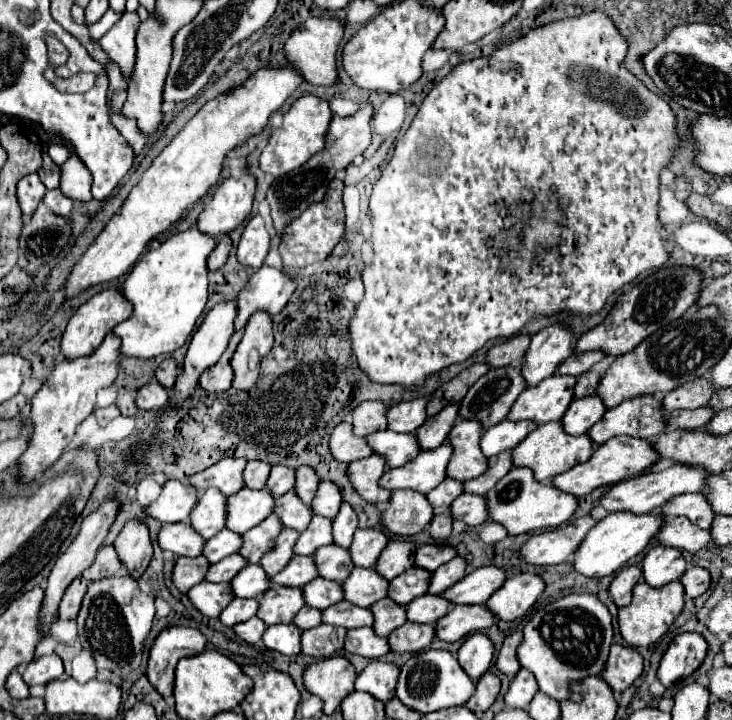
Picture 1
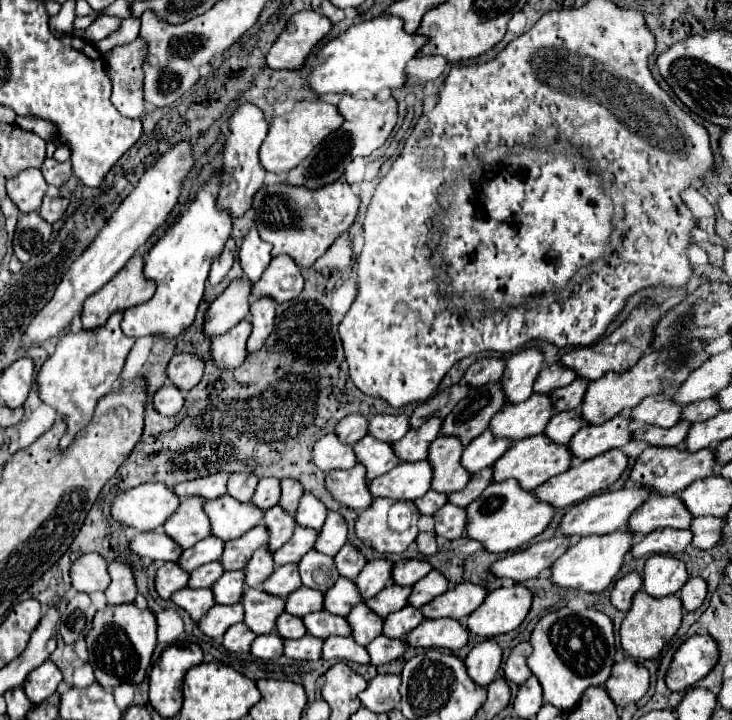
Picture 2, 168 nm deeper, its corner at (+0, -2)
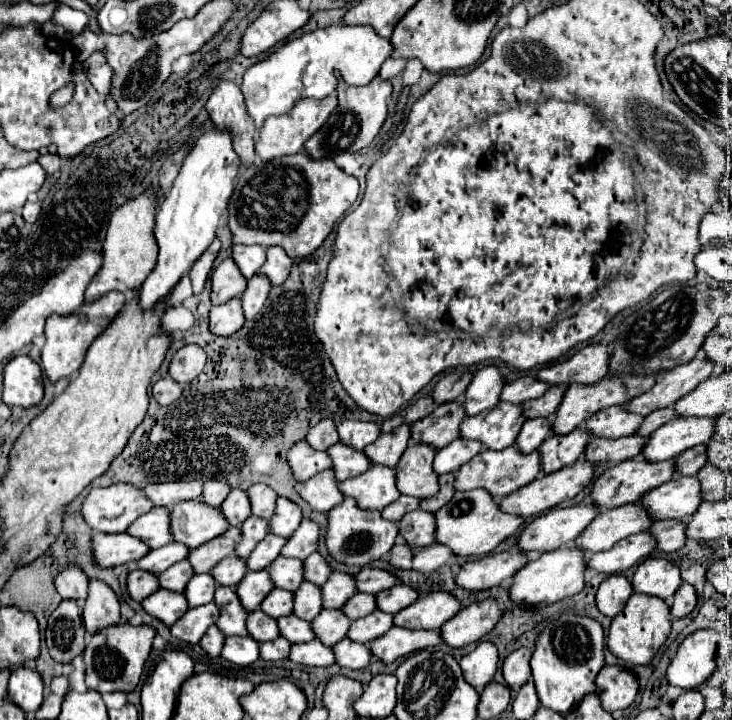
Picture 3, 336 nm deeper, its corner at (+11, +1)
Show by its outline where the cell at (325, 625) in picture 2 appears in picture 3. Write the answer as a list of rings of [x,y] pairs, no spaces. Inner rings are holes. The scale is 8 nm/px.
[[[285,615],[281,619],[277,619],[279,623],[279,631],[283,637],[287,637],[291,643],[307,643],[315,639],[313,627],[309,621],[301,621],[293,615]]]

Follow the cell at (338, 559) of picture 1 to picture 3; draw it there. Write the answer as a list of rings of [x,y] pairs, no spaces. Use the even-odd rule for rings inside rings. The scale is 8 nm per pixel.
[[[277,557],[269,565],[269,575],[273,577],[275,587],[297,591],[297,585],[305,581],[305,567],[303,567],[303,561],[297,561],[291,557]]]

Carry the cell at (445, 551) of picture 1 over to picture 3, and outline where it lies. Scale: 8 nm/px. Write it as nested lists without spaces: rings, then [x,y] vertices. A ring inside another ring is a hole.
[[[365,567],[361,569],[357,575],[357,591],[363,591],[363,593],[381,593],[389,587],[393,587],[397,583],[397,577],[385,569],[375,569],[375,567]]]

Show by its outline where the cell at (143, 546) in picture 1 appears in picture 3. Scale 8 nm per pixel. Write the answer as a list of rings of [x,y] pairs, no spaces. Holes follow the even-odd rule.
[[[99,579],[91,581],[89,595],[83,607],[83,619],[89,633],[95,633],[97,629],[107,625],[115,625],[121,619],[119,599],[105,581],[99,581]]]

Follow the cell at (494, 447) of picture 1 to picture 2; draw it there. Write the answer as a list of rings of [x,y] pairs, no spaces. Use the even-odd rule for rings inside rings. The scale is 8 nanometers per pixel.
[[[484,430],[478,438],[474,438],[462,452],[460,464],[470,472],[478,472],[482,468],[488,468],[490,464],[494,464],[498,460],[498,456],[508,450],[510,442],[508,440],[496,440],[496,436],[492,436],[492,432]]]

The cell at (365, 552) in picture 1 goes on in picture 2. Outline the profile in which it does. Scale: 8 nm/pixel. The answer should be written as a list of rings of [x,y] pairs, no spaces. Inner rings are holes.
[[[344,544],[340,548],[340,552],[334,556],[334,564],[336,564],[340,576],[354,580],[360,574],[360,568],[364,568],[366,560],[364,560],[362,552],[358,552],[352,544]]]

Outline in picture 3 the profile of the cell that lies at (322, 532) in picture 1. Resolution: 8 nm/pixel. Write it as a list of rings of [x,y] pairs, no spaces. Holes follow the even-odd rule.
[[[269,533],[257,547],[255,551],[249,555],[247,559],[247,567],[251,571],[259,571],[259,569],[267,569],[275,559],[277,555],[281,555],[281,549],[285,547],[285,537],[273,537],[273,533]]]

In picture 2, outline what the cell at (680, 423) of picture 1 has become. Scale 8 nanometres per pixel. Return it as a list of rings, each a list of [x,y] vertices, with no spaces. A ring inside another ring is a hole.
[[[632,424],[632,440],[648,442],[648,446],[680,446],[690,424],[676,424],[672,428],[648,428],[648,424]]]

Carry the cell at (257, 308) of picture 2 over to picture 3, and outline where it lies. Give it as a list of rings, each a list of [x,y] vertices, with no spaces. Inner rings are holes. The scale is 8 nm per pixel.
[[[255,275],[255,277],[251,277],[251,281],[247,281],[247,289],[241,297],[247,321],[251,321],[261,311],[269,289],[271,289],[271,285],[269,285],[269,279],[265,275]]]

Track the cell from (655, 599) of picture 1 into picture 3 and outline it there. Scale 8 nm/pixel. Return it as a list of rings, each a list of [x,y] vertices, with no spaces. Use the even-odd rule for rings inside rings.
[[[633,593],[625,605],[625,609],[613,619],[609,637],[607,637],[607,647],[613,655],[627,663],[637,663],[637,665],[649,665],[659,647],[665,643],[665,639],[671,633],[671,615],[669,615],[669,605],[661,601],[659,597],[641,597]]]

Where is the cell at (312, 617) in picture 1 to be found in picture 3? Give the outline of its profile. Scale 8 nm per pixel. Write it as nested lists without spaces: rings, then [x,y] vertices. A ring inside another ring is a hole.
[[[255,609],[255,611],[249,615],[249,619],[247,619],[247,629],[249,629],[249,635],[251,635],[255,641],[259,641],[259,643],[263,643],[263,641],[273,641],[277,635],[281,635],[279,629],[277,629],[277,621],[271,619],[269,615],[265,615],[261,609]]]

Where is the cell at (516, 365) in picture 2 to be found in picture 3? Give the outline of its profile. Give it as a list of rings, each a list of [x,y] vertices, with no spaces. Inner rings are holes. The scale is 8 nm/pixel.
[[[497,365],[481,367],[467,387],[467,399],[465,399],[467,415],[485,413],[497,407],[501,401],[503,387],[505,387],[505,377],[501,375]]]

